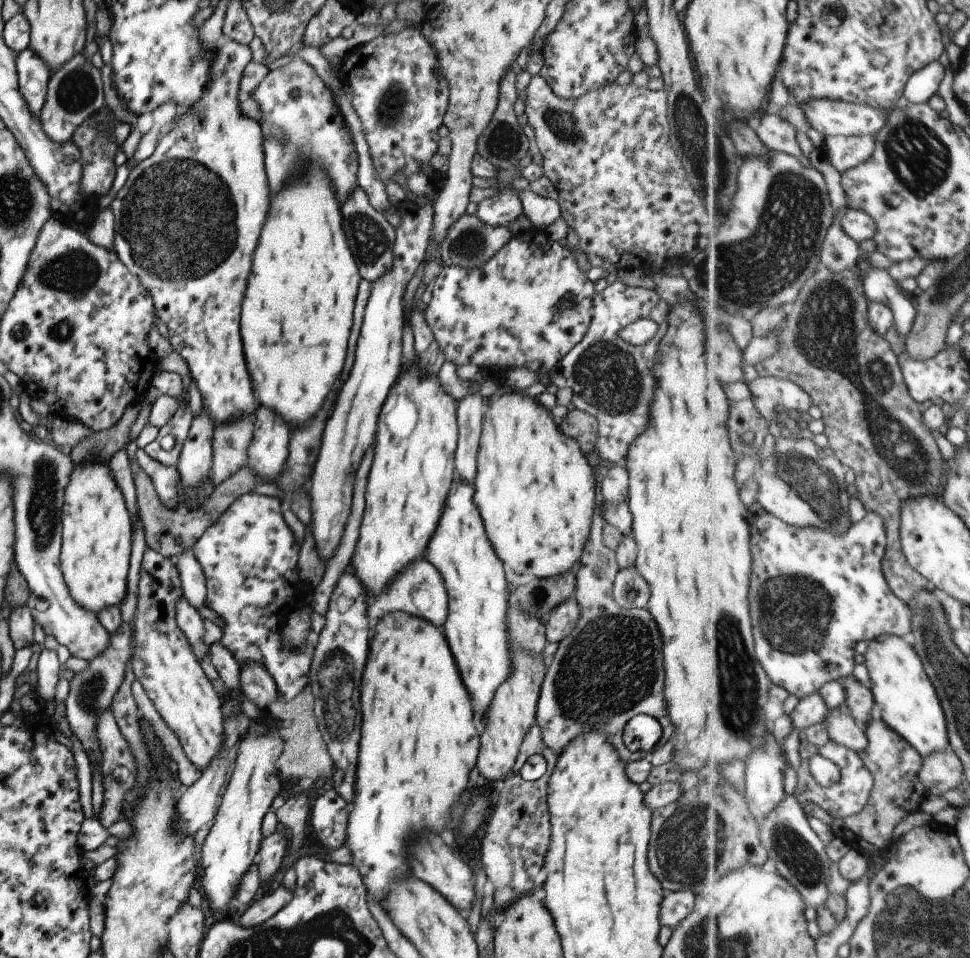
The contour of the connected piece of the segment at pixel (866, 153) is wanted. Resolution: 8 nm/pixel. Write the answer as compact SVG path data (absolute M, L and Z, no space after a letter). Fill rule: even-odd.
M875 135L834 136L825 140L824 152L842 174L869 161L875 154Z

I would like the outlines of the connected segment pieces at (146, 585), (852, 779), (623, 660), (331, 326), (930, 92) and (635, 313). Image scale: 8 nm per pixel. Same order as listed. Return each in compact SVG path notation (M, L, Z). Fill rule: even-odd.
M147 548L141 562L134 621L132 670L162 720L180 741L190 762L203 772L221 751L224 734L222 699L206 677L192 645L178 628L176 603L183 598L177 559Z
M830 740L821 748L811 744L802 744L800 752L802 755L802 767L799 771L799 785L795 795L802 804L804 802L814 802L832 814L832 816L846 818L846 816L856 816L858 812L862 812L871 803L872 791L875 790L875 776L858 751L837 741ZM813 755L822 755L829 758L840 768L842 778L837 785L824 787L814 778L812 768L810 768Z
M596 505L588 540L576 568L574 596L580 605L580 620L572 632L558 643L552 664L543 678L536 722L546 746L557 756L580 733L600 731L609 736L609 741L625 764L628 760L649 756L630 752L624 744L623 730L632 716L656 716L664 728L661 744L674 734L674 726L668 718L664 700L664 656L660 632L648 610L628 610L614 600L613 584L620 568L615 551L603 541L605 518L601 511Z
M320 167L307 168L306 172L308 174L302 174L302 176L294 178L292 182L288 182L284 188L280 188L280 192L272 198L268 216L266 216L262 232L260 232L258 246L254 250L252 272L248 276L248 286L246 286L244 302L242 302L242 330L240 330L246 364L258 405L267 406L267 409L277 412L280 420L286 421L289 427L290 424L302 426L304 422L312 420L312 416L320 410L334 382L339 380L344 362L346 362L346 354L348 354L348 338L350 338L350 330L352 330L354 300L358 294L358 285L362 280L358 265L355 263L355 257L350 254L351 248L348 248L348 244L346 244L347 236L344 236L344 230L342 230L340 204L336 200L334 190L332 190L330 178L326 176L326 171Z
M939 61L929 64L907 83L905 92L907 103L930 103L944 80L946 80L946 66Z
M617 279L612 284L607 284L602 291L596 291L592 303L592 318L589 329L584 338L574 347L560 362L548 372L550 380L558 388L572 388L571 403L579 411L587 412L599 422L599 435L595 444L595 451L598 452L600 460L607 460L608 466L616 465L620 458L625 458L626 450L648 422L648 406L652 400L652 386L654 386L654 376L652 376L652 360L658 350L658 342L662 340L666 332L667 316L669 304L660 299L654 289L644 287L630 287ZM640 318L650 318L658 324L658 329L654 337L645 345L631 345L618 336L621 328L640 320Z

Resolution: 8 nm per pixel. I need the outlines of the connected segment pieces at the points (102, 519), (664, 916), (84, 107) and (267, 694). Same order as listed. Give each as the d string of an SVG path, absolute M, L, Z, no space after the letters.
M86 459L83 463L74 464L63 496L61 514L62 546L60 566L64 580L72 598L82 608L97 614L106 607L118 607L127 595L128 573L131 559L132 521L124 503L124 496L114 480L108 463L110 460Z
M691 890L670 892L660 905L660 924L676 928L682 920L692 914L695 895Z
M84 52L76 54L51 73L40 118L44 132L58 144L70 141L73 132L86 119L106 106L100 69L96 68Z
M252 660L242 663L239 677L240 692L258 709L264 711L276 700L276 683L261 662Z

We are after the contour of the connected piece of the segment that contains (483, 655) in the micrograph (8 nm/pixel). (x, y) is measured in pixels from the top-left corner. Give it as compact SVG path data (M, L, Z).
M455 476L451 487L449 488L448 496L446 497L445 505L440 515L440 520L434 529L434 534L432 534L430 542L428 542L428 548L426 548L426 560L428 560L428 562L432 562L432 564L436 566L436 568L440 571L440 574L443 576L443 581L446 585L447 595L449 598L449 609L446 617L446 624L444 624L444 636L446 636L446 640L448 640L448 644L450 644L450 650L452 650L452 654L454 654L454 660L456 660L456 664L458 664L458 668L460 668L460 674L465 687L471 694L471 698L474 702L476 721L479 722L480 720L483 720L483 714L491 705L492 697L494 696L496 689L508 678L511 671L511 658L507 637L507 608L508 603L510 602L510 592L512 592L512 590L510 590L510 584L506 581L506 577L504 575L504 569L502 567L503 562L500 560L500 557L496 554L496 552L494 552L491 542L488 540L487 534L485 533L485 526L481 514L478 512L478 507L474 504L473 494L473 484L466 481L459 481Z

